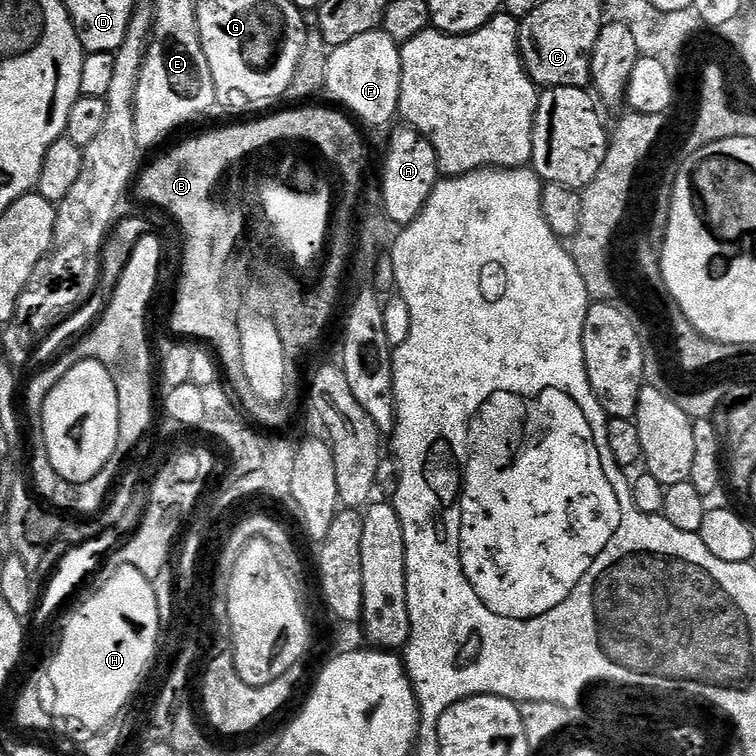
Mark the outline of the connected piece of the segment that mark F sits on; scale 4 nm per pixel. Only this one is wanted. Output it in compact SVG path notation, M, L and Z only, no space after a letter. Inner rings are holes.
M383 30L360 34L345 45L333 47L328 53L327 95L332 95L337 100L335 103L351 113L361 125L369 124L372 128L380 128L392 119L397 119L400 110L401 78L400 45Z

